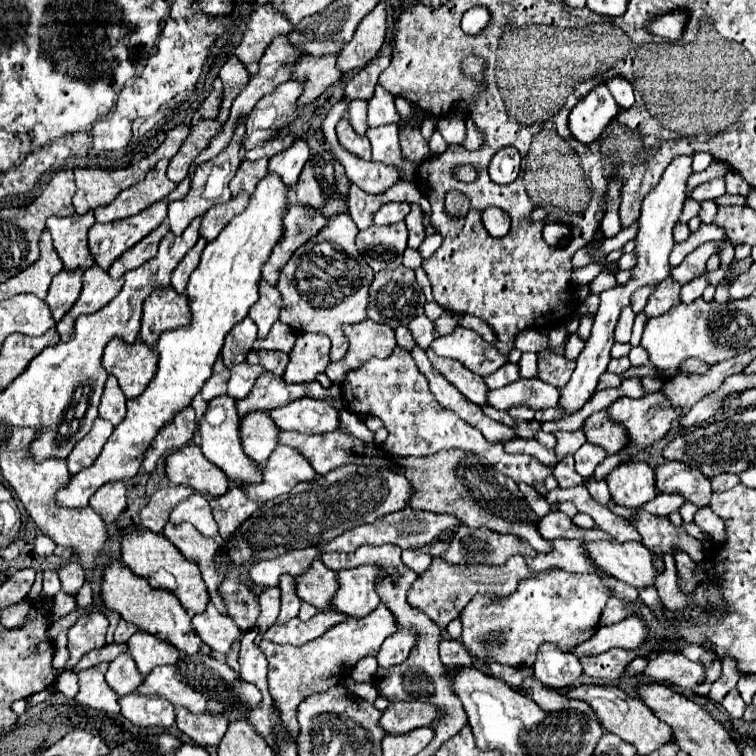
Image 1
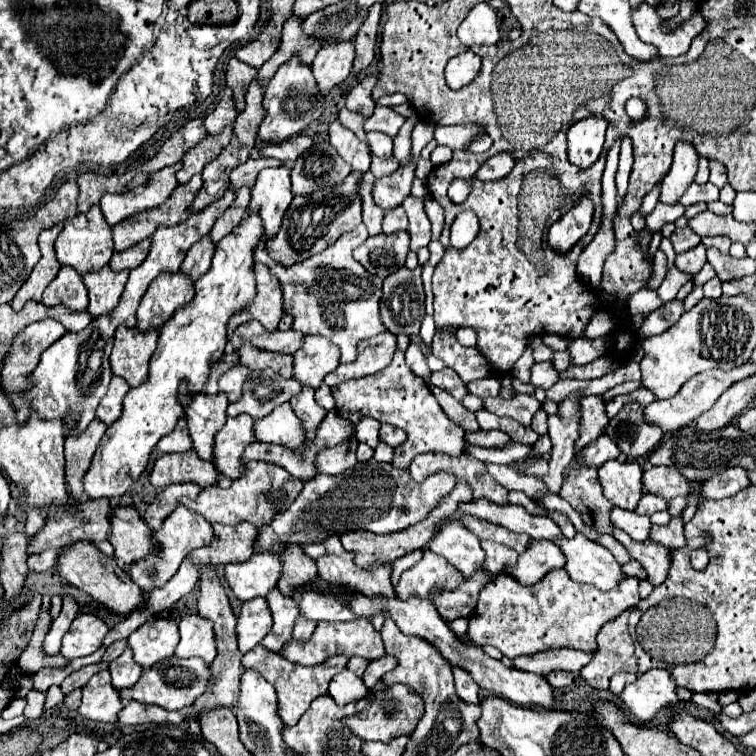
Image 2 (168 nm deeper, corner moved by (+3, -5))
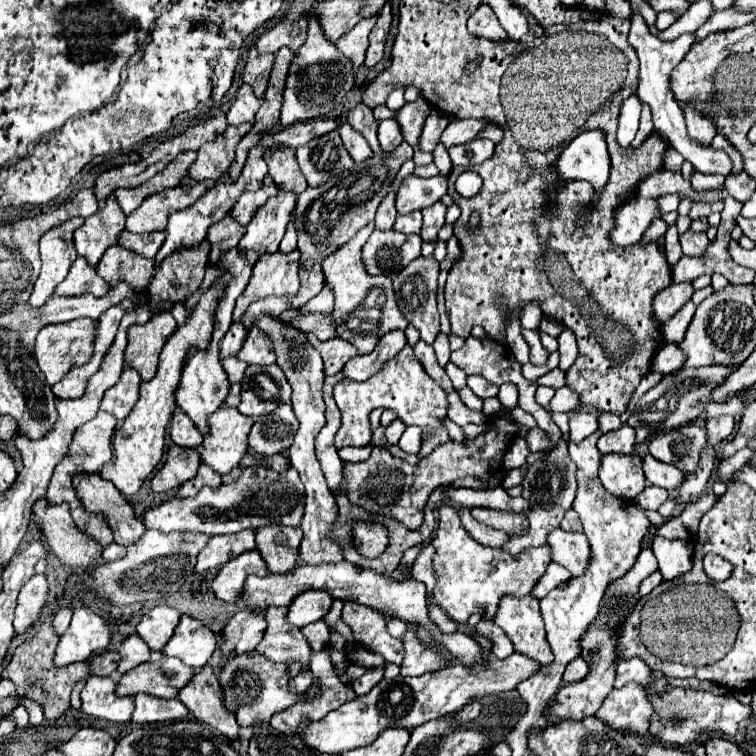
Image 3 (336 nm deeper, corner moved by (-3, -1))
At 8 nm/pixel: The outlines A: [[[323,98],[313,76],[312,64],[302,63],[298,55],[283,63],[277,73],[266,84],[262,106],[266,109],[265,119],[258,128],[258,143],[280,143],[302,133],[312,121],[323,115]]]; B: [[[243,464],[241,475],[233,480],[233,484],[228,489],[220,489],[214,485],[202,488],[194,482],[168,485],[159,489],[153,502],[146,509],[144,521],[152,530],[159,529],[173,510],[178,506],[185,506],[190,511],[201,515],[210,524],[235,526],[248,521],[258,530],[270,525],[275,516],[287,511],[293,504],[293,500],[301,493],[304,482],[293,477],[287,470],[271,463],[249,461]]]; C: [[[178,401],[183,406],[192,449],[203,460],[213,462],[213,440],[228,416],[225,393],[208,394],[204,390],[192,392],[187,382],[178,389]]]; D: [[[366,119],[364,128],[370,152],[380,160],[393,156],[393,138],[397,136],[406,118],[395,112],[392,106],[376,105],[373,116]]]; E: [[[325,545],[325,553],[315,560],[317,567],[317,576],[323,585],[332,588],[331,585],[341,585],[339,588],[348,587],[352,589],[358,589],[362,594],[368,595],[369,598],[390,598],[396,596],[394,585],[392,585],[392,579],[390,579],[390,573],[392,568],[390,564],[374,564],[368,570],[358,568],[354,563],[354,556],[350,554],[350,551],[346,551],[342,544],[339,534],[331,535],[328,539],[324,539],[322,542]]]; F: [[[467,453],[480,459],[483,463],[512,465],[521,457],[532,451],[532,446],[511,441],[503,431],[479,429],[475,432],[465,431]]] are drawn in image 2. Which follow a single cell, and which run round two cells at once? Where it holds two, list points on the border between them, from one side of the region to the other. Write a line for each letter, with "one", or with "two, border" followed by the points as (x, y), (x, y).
A: one
B: two, border (203, 488), (194, 498), (181, 497), (177, 501), (178, 505)
C: one
D: two, border (367, 132), (377, 130), (388, 134), (392, 138)
E: one
F: two, border (509, 439), (501, 446), (486, 447), (470, 442), (467, 444)

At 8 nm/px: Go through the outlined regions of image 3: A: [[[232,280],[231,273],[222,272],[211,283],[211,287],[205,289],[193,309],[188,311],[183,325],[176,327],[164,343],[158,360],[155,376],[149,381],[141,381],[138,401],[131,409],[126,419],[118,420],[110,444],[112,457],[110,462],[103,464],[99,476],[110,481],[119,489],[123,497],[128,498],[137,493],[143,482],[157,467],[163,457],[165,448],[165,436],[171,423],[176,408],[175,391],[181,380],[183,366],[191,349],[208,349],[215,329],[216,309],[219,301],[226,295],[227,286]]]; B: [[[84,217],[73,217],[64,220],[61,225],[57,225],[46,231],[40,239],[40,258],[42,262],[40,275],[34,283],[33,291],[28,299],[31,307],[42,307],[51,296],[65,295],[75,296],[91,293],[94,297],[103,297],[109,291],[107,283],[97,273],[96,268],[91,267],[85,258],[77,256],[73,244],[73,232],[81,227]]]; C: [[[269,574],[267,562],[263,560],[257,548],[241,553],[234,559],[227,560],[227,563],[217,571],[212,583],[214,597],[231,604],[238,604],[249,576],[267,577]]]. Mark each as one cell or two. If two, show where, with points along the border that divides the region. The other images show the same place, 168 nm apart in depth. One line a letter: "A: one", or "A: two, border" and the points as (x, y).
A: one
B: two, border (77, 256), (72, 261), (64, 278), (54, 288), (54, 293)
C: one

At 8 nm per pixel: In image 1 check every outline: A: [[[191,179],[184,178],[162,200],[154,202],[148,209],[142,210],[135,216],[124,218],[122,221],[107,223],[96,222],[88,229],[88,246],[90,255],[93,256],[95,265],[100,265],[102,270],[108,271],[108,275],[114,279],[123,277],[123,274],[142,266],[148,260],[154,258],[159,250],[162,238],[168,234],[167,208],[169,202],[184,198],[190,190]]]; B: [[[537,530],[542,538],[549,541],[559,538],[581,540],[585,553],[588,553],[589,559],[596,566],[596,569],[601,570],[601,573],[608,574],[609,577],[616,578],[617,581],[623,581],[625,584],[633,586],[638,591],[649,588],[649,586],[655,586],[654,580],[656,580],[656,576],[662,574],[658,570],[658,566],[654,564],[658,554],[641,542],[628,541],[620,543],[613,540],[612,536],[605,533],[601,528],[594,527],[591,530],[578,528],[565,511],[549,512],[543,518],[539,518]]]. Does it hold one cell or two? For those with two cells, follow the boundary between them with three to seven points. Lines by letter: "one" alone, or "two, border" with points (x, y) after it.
A: two, border (166, 221), (162, 221), (151, 232), (122, 253), (107, 270)
B: two, border (612, 540), (594, 540), (583, 543)

